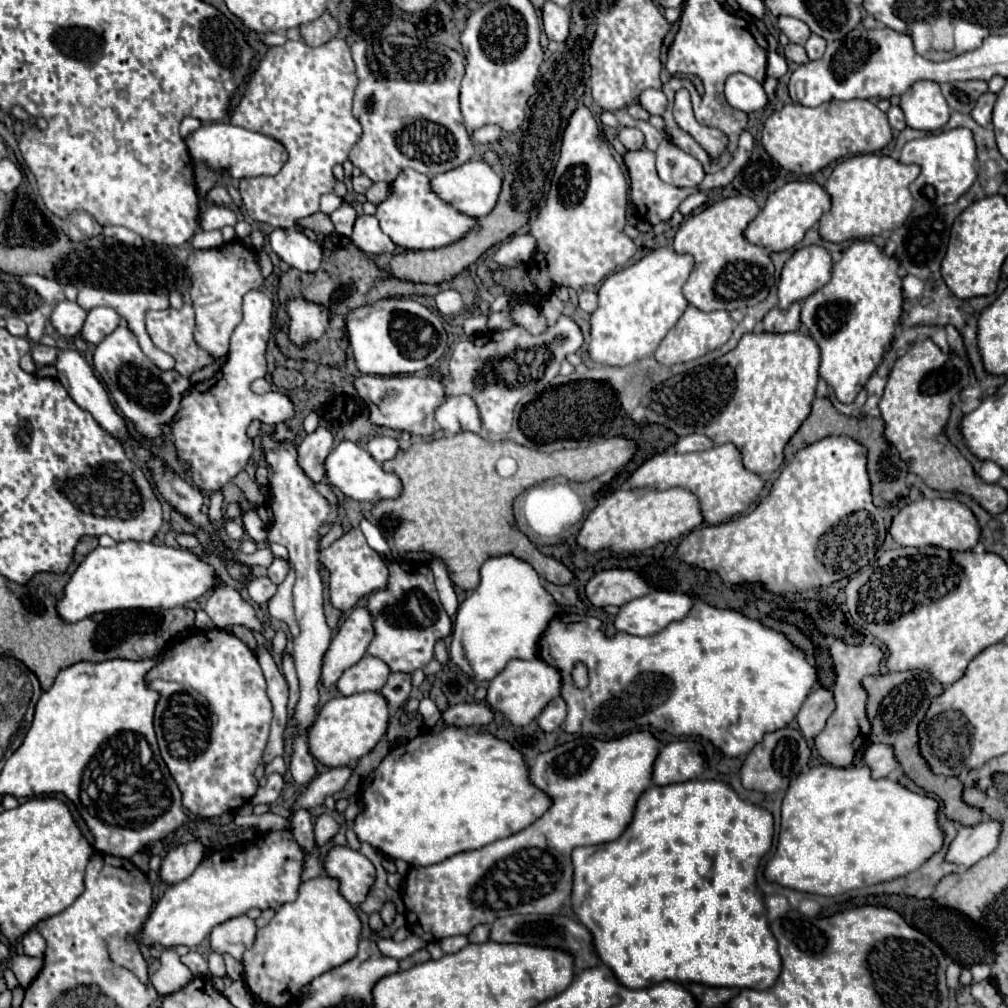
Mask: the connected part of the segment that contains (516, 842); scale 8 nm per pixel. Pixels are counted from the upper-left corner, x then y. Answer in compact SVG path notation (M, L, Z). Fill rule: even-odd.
M648 730L630 732L616 740L598 740L582 736L554 750L540 754L530 768L530 780L542 788L550 798L550 810L528 828L496 840L480 850L456 854L440 864L426 868L410 868L402 888L406 904L406 922L412 934L424 942L438 942L446 936L468 934L476 924L492 924L500 916L512 914L558 914L564 900L572 894L574 868L570 854L576 846L590 846L612 842L632 822L632 812L640 792L652 786L652 768L658 756L658 738Z

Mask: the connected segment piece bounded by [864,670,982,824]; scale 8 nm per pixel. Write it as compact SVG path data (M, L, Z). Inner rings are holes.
M906 670L906 672L866 676L864 688L868 688L868 696L870 696L868 698L868 720L872 724L870 740L892 744L904 772L926 792L936 794L942 800L944 812L948 818L960 820L962 824L978 824L982 820L982 810L968 806L962 800L962 790L964 790L962 780L958 776L946 778L946 776L934 774L918 748L918 724L926 716L926 710L930 708L932 700L944 692L944 686L936 678L932 678L932 674L926 670Z

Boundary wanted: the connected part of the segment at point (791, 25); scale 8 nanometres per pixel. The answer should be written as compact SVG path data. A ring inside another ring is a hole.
M780 16L778 18L778 26L790 38L790 42L794 42L794 44L806 44L808 36L812 34L810 28L802 20L790 18L790 16Z

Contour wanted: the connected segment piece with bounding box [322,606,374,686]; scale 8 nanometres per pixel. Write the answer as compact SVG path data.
M366 606L354 608L346 622L340 626L334 636L322 666L322 682L324 686L334 684L344 670L356 664L368 650L368 644L374 636L374 616Z

